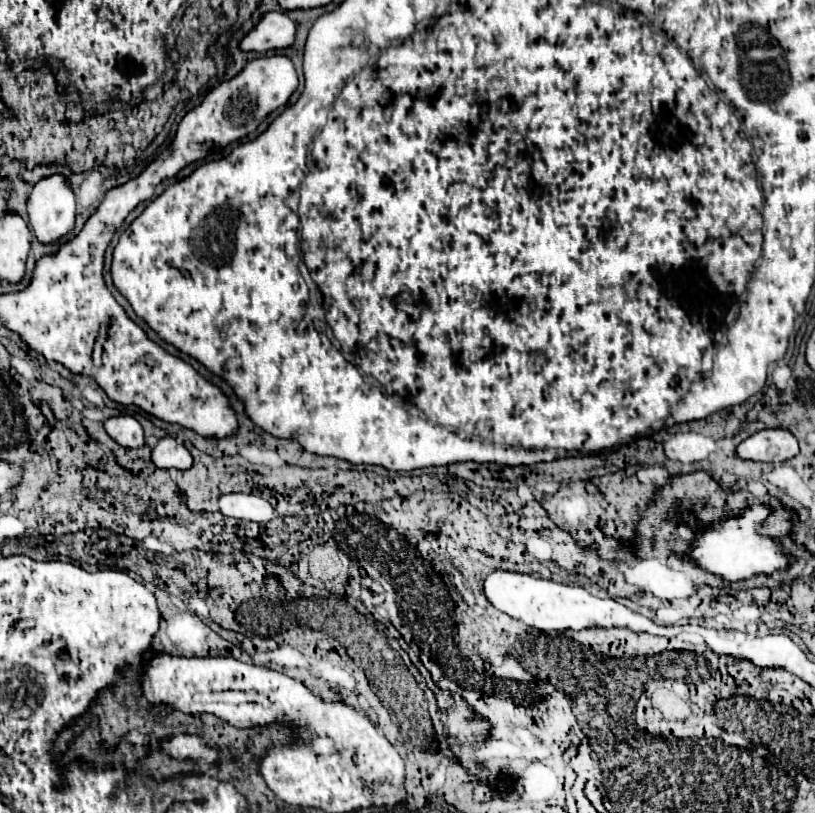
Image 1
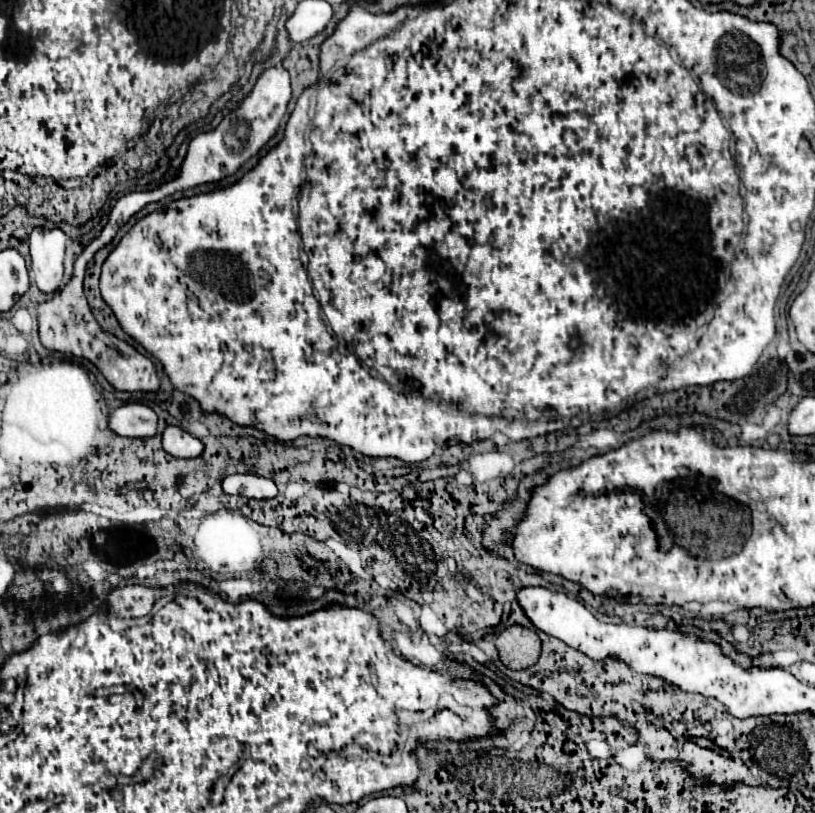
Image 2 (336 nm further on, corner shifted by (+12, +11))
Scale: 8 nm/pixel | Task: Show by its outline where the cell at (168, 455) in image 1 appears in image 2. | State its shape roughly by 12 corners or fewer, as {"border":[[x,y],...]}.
{"border":[[178,426],[162,432],[162,448],[174,458],[196,458],[202,442]]}

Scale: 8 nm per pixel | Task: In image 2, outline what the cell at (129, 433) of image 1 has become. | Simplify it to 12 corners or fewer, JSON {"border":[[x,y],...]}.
{"border":[[144,404],[116,408],[108,426],[124,438],[156,434],[156,414]]}

